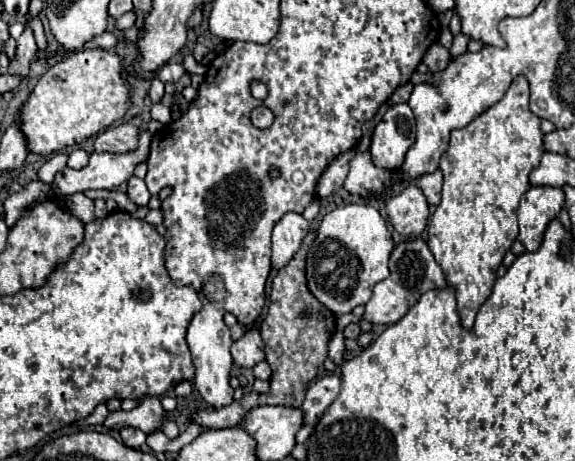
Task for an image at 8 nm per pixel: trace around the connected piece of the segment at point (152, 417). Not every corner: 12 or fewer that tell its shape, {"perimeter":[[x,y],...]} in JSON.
{"perimeter":[[144,398],[134,410],[108,412],[104,426],[134,426],[148,434],[162,428],[160,398]]}

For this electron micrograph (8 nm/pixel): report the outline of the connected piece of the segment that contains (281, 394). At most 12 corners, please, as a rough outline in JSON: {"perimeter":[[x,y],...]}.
{"perimeter":[[308,234],[272,280],[260,322],[270,392],[198,410],[234,428],[260,404],[300,408],[322,372],[336,316],[306,286]]}

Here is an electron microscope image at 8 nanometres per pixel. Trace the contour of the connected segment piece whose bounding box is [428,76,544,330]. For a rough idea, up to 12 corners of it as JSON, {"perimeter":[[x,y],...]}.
{"perimeter":[[528,80],[440,160],[428,246],[470,330],[542,156]]}

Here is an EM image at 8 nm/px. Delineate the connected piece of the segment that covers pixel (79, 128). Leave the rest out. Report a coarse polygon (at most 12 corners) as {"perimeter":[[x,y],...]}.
{"perimeter":[[78,50],[20,108],[32,154],[62,152],[128,110],[124,62]]}

